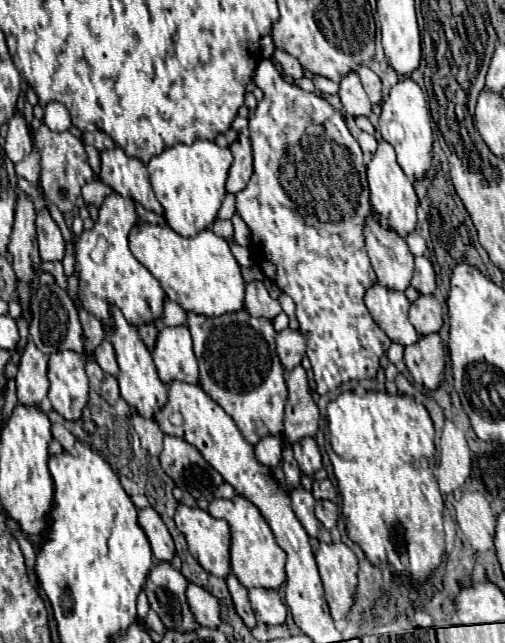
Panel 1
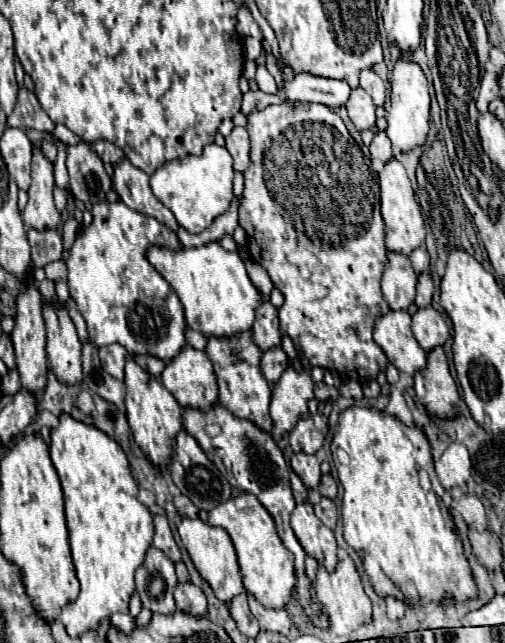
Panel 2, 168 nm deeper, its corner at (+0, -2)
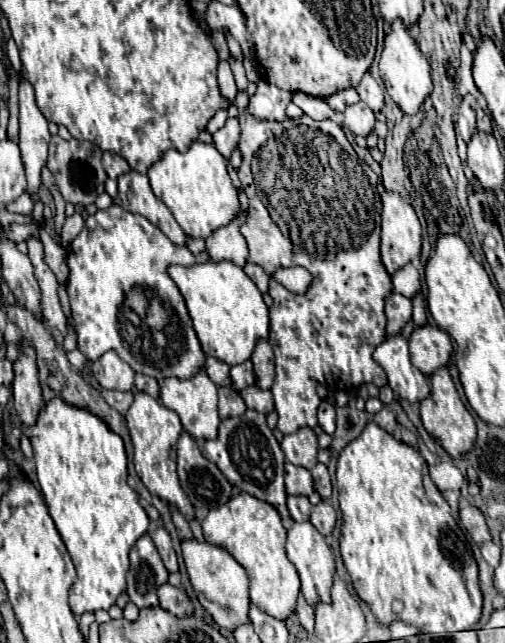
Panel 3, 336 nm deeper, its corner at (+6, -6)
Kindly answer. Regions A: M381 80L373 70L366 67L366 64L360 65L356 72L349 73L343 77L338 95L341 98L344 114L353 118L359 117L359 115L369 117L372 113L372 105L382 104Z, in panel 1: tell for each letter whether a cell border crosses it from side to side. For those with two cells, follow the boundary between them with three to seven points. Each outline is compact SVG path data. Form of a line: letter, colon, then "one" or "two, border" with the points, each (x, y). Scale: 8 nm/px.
A: two, border (356, 72), (363, 88), (372, 104)

